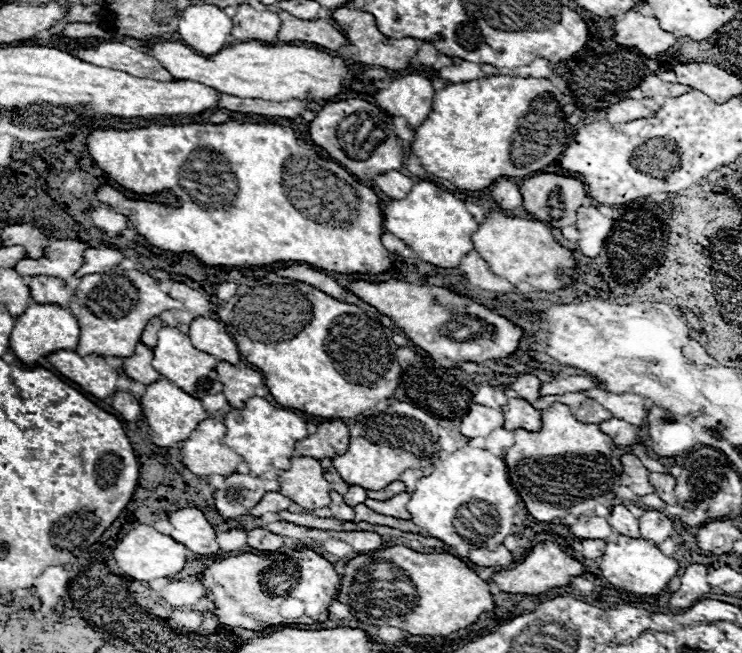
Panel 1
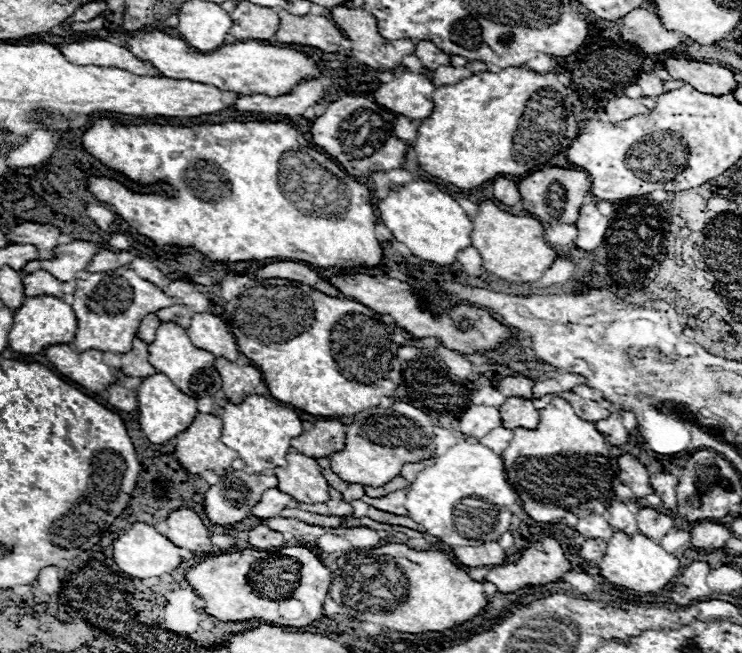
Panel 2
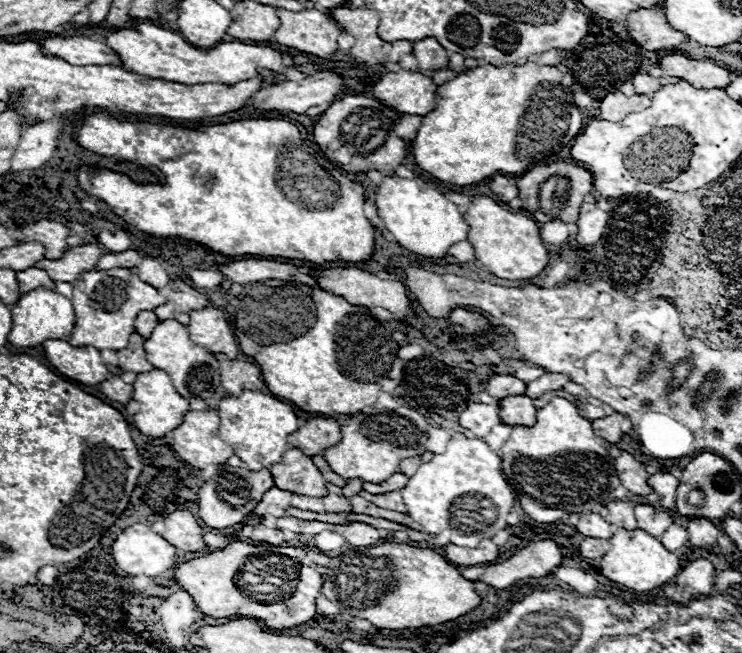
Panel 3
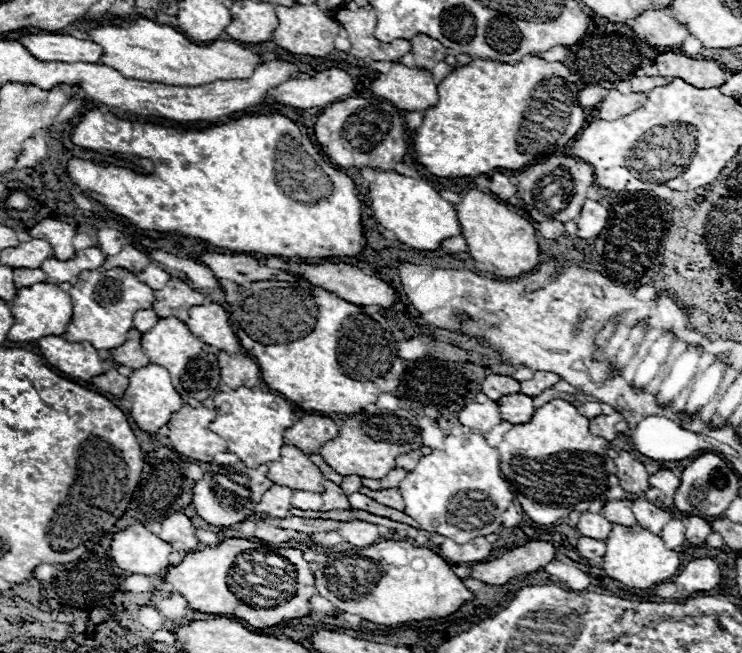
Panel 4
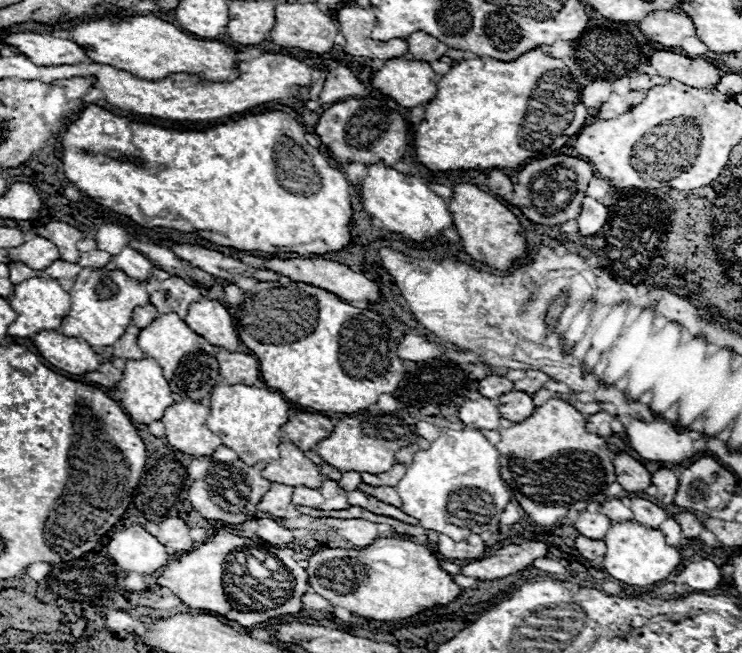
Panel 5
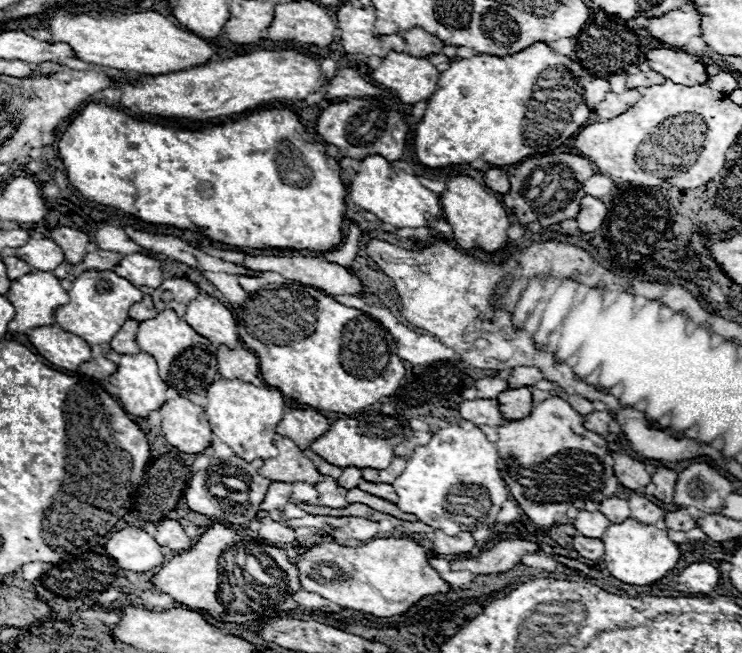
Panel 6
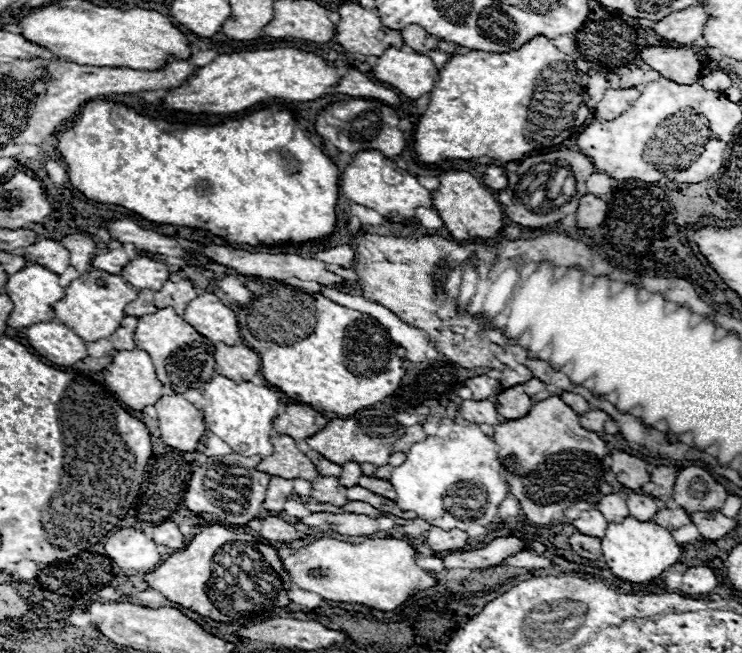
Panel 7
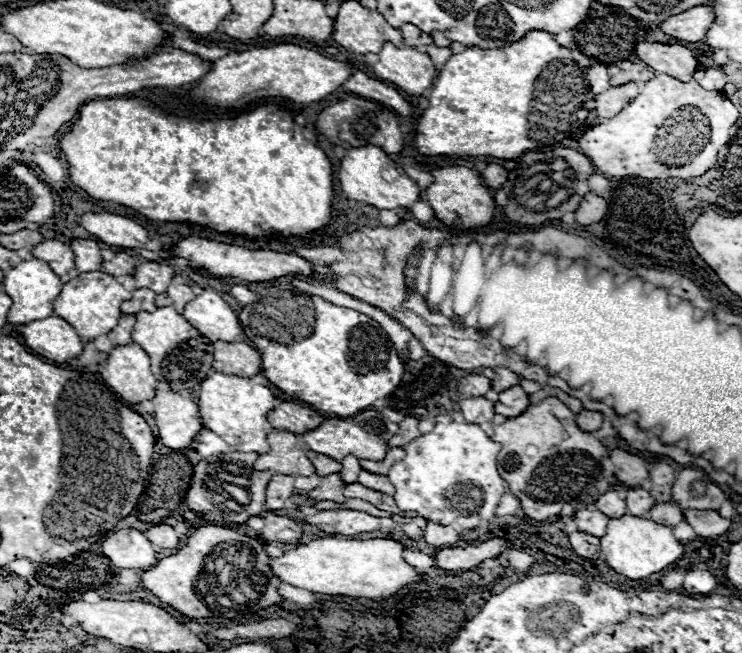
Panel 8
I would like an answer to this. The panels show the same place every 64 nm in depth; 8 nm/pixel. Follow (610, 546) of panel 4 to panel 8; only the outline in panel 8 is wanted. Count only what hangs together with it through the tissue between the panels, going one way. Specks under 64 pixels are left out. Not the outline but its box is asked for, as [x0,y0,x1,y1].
[600,514,684,580]

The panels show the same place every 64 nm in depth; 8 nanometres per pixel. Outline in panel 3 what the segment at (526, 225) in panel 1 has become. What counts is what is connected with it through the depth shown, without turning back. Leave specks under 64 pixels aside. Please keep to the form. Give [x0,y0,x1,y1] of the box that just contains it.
[464,194,548,280]

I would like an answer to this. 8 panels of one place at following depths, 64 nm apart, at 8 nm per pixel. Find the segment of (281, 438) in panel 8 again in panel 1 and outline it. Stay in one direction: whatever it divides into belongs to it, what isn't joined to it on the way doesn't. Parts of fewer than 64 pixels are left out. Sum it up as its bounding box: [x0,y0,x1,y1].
[278,456,330,508]

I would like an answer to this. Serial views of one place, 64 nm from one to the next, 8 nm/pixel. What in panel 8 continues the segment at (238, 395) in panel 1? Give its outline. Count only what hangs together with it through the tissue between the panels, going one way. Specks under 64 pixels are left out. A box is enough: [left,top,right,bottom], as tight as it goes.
[214,342,262,376]

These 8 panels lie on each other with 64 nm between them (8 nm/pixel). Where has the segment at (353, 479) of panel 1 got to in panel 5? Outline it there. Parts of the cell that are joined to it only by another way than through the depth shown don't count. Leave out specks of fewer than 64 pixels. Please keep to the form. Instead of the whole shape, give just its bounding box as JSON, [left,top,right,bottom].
[314,414,408,474]

